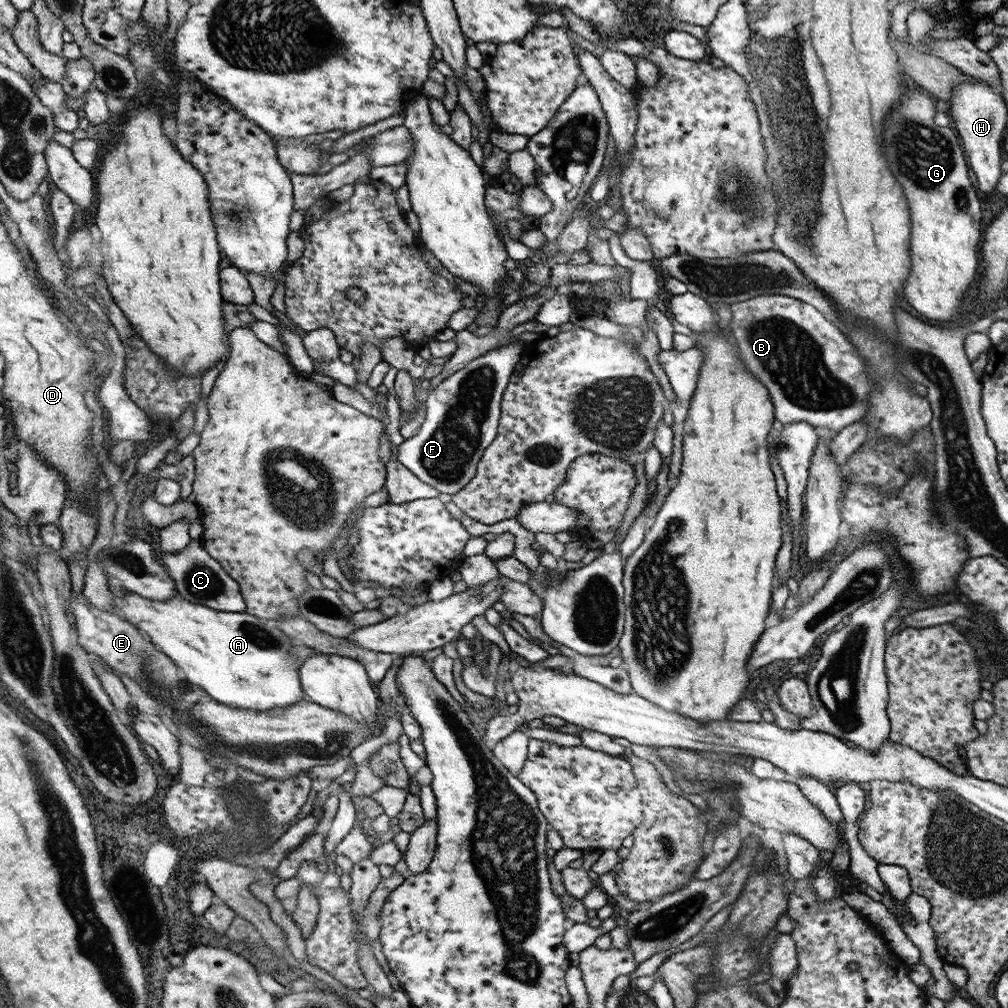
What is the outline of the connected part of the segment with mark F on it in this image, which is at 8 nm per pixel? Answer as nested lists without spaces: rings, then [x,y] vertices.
[[[518,340],[499,346],[430,389],[424,424],[397,450],[398,460],[422,482],[454,496],[473,480],[484,450],[497,435],[501,400],[526,344]]]

